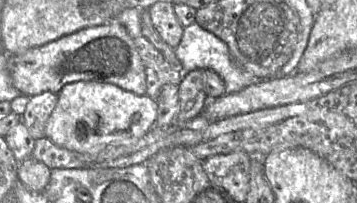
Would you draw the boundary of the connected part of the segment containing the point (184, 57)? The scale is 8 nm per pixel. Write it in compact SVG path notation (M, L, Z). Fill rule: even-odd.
M197 22L184 28L181 41L175 49L175 54L183 73L197 69L210 69L217 73L225 83L226 94L237 93L248 86L263 81L237 65L229 53L227 44L213 33L203 29Z

